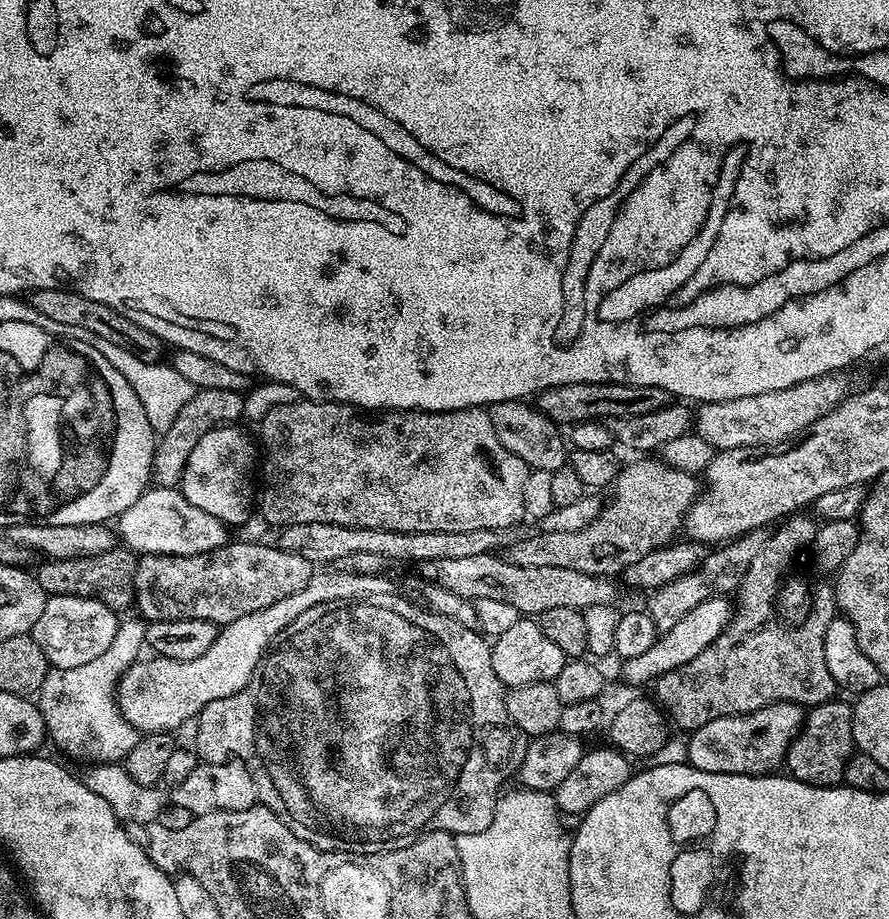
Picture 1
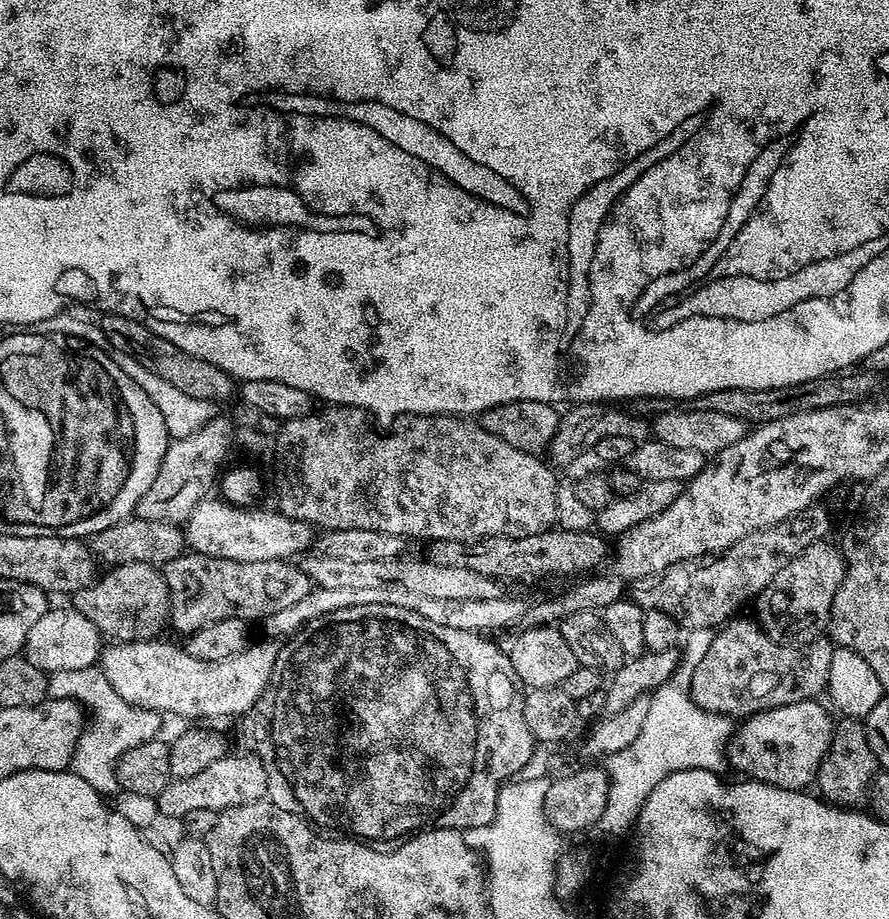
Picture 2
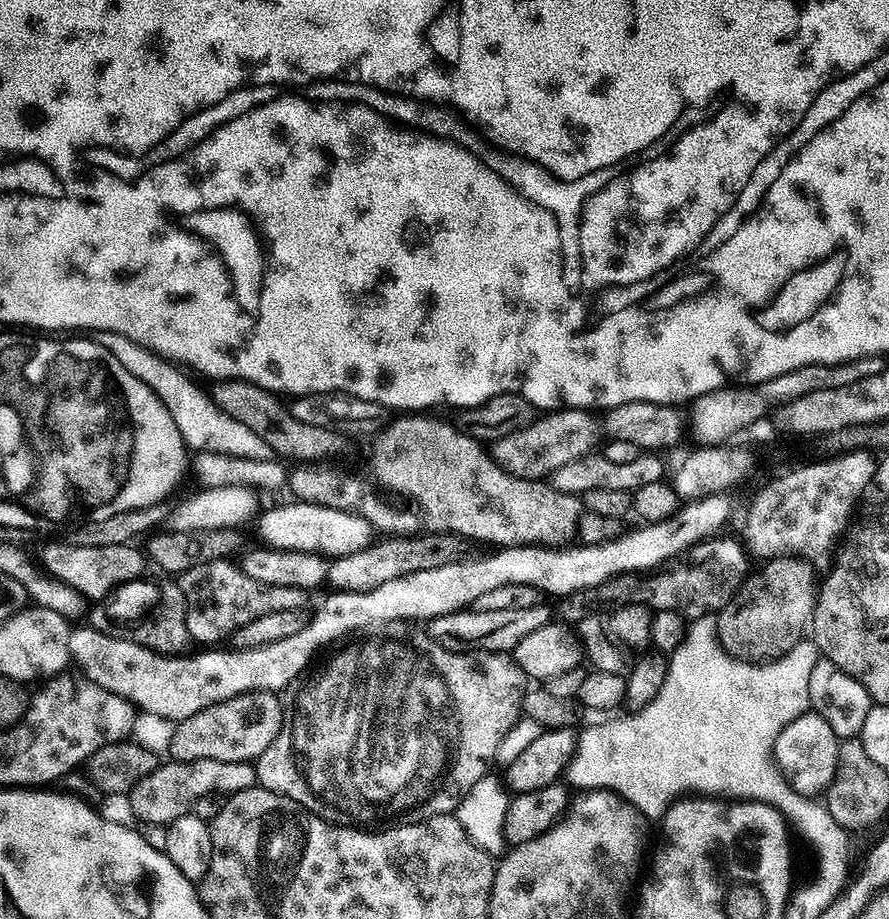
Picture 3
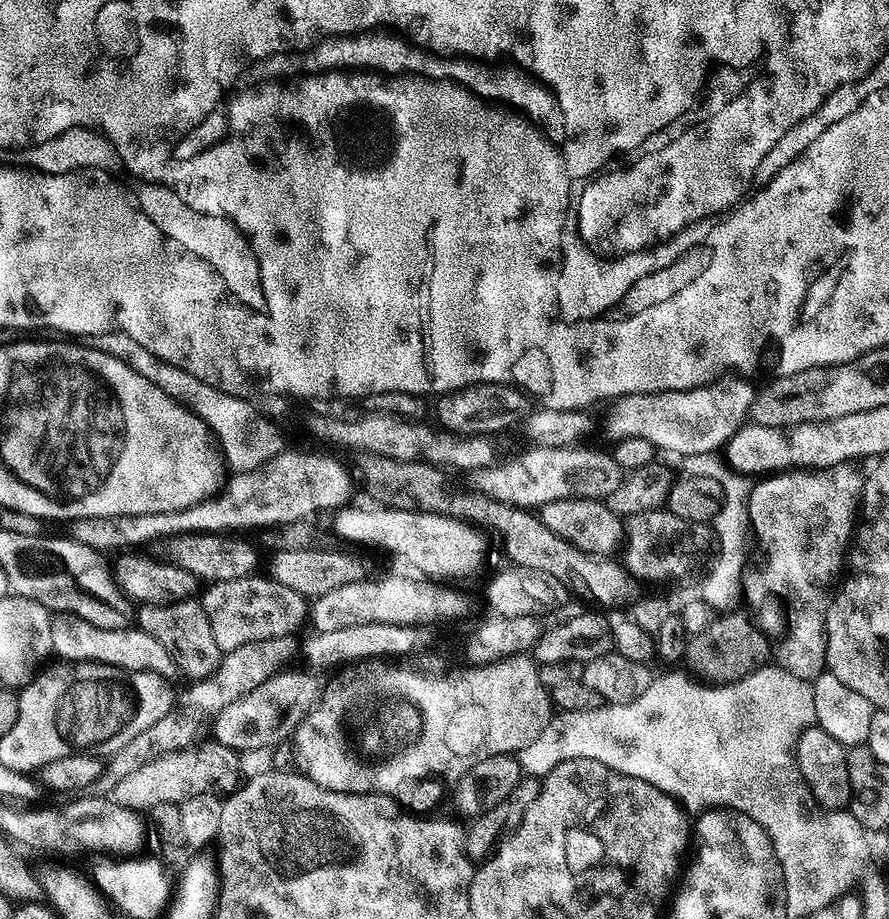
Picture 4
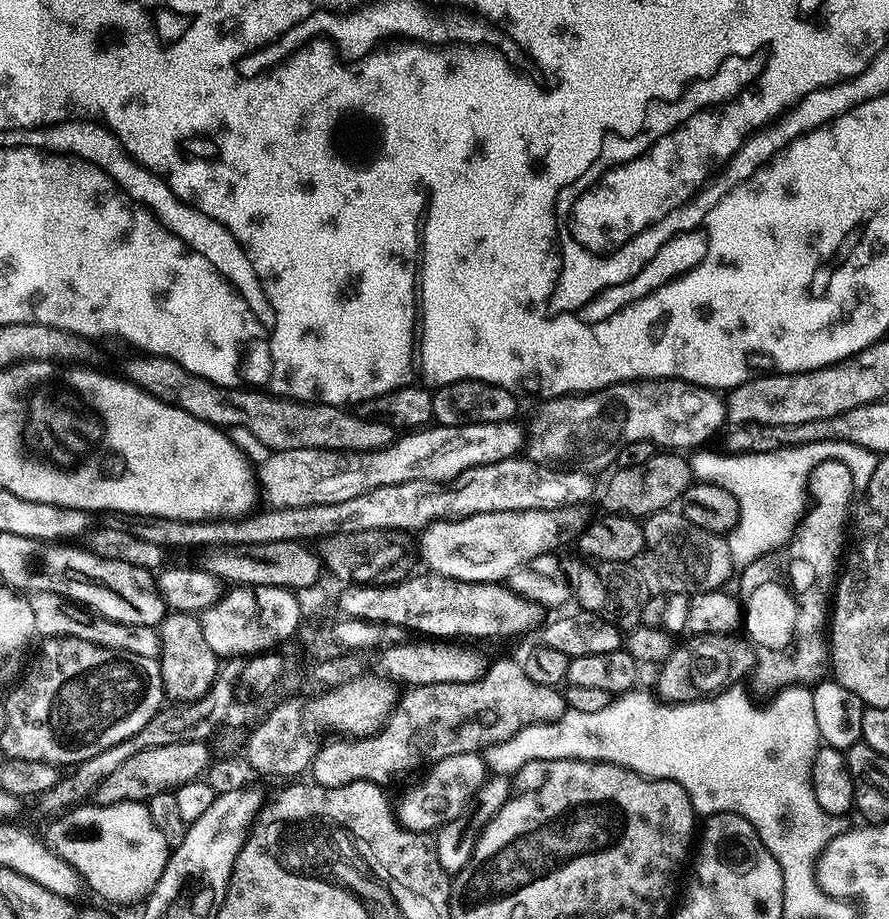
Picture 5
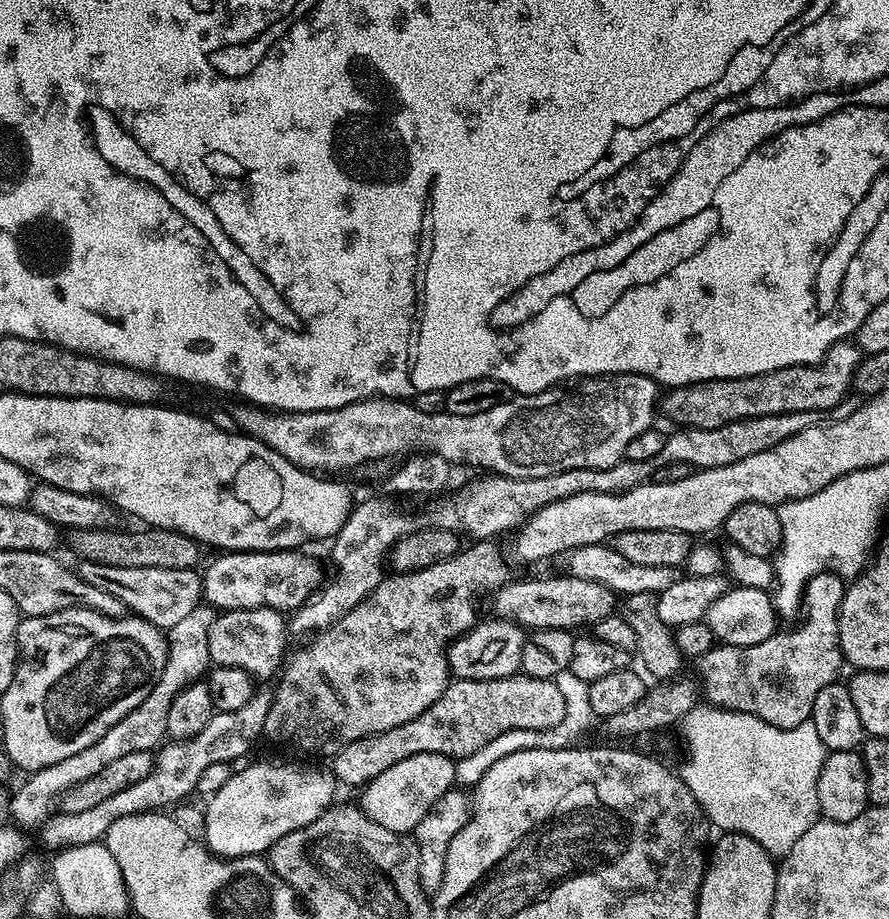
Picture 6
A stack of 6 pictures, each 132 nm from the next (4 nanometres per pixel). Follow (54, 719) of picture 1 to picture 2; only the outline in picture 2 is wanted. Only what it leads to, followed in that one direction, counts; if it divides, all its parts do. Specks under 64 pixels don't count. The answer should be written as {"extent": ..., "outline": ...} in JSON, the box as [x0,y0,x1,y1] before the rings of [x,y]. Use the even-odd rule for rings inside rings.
{"extent":[47,666,161,796],"outline":[[[93,666],[82,670],[60,670],[47,675],[48,695],[55,699],[69,699],[79,702],[87,709],[92,708],[90,721],[80,735],[78,746],[72,755],[69,771],[76,777],[89,783],[94,790],[103,796],[110,796],[120,788],[119,766],[121,760],[135,746],[155,741],[161,728],[161,713],[149,708],[136,707],[126,702],[110,684],[103,671]]]}

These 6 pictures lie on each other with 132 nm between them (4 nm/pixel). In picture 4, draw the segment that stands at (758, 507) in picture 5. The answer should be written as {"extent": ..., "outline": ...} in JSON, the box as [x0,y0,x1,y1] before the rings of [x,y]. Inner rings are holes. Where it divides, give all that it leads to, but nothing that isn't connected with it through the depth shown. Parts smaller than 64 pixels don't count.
{"extent":[682,452,750,584],"outline":[[[711,452],[706,454],[694,454],[693,456],[683,457],[682,469],[683,475],[701,476],[702,478],[714,478],[720,481],[720,485],[724,487],[724,499],[720,502],[720,509],[716,511],[714,519],[711,521],[710,527],[714,533],[714,549],[716,548],[716,569],[713,570],[712,576],[720,584],[732,584],[741,579],[742,573],[750,560],[750,529],[748,527],[748,489],[750,480],[747,476],[739,475],[731,470],[725,471],[725,476],[720,473],[721,461],[717,459]]]}

